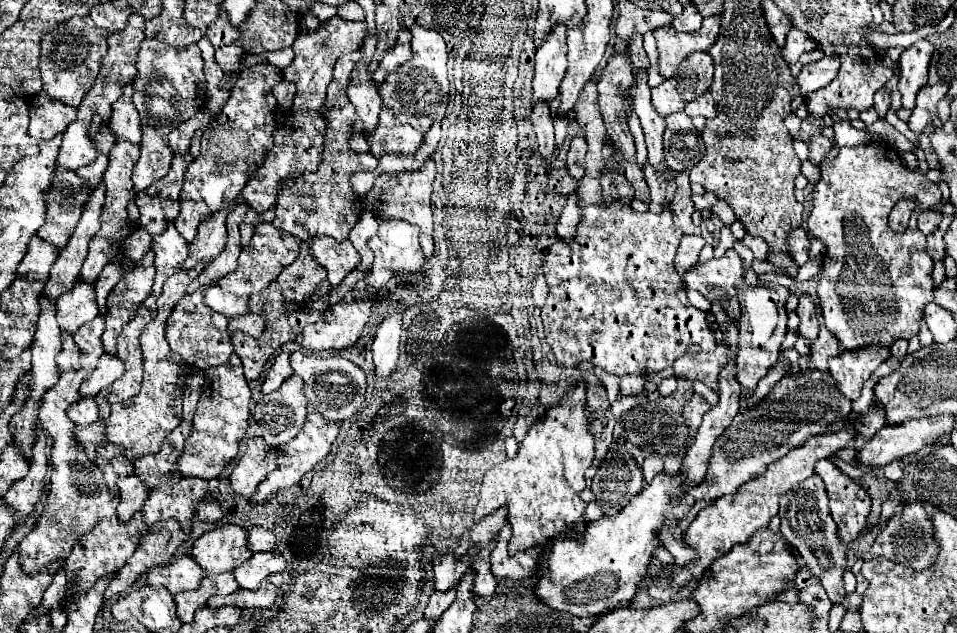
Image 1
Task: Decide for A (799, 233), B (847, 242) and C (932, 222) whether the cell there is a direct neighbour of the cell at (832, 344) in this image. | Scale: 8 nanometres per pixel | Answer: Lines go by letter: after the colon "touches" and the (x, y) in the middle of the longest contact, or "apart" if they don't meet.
A: apart
B: touches (833, 334)
C: apart

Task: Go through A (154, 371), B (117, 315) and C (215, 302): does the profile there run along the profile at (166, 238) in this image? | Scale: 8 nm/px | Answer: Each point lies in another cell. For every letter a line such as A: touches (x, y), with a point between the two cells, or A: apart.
A: touches (166, 281)
B: touches (154, 270)
C: apart

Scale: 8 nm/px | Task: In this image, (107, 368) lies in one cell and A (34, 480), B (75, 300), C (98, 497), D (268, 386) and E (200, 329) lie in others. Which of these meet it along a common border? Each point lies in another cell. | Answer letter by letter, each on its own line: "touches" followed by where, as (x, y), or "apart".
A: apart
B: apart
C: touches (89, 375)
D: apart
E: apart

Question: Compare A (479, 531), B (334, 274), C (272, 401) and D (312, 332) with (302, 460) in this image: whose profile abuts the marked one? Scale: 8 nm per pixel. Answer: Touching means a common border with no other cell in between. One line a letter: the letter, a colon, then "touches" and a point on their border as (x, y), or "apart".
A: apart
B: apart
C: touches (298, 432)
D: apart

